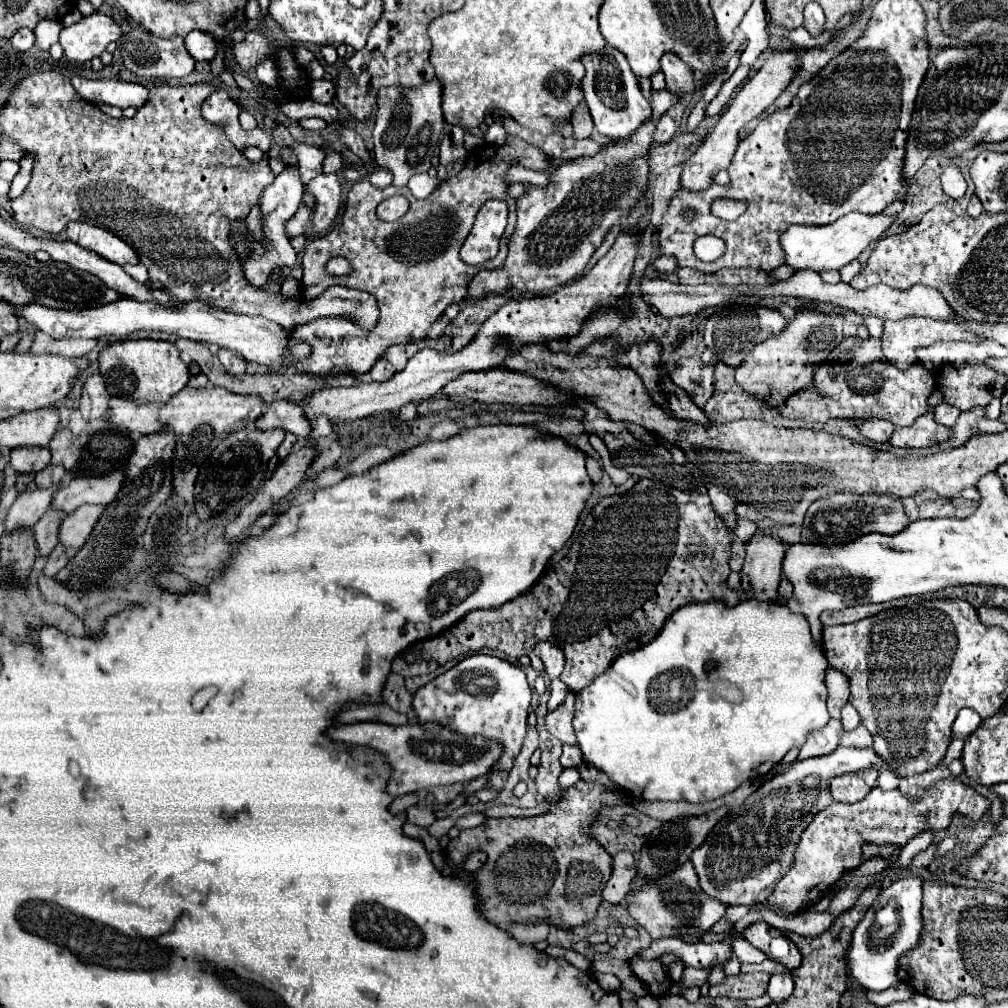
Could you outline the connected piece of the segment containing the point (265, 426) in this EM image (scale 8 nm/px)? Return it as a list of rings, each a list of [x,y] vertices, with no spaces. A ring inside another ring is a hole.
[[[276,400],[268,406],[266,414],[262,418],[258,418],[256,426],[260,430],[274,430],[274,428],[284,428],[292,434],[296,434],[297,442],[293,447],[293,450],[298,450],[311,443],[310,432],[312,426],[310,426],[310,420],[306,418],[304,410],[290,402],[290,400]]]

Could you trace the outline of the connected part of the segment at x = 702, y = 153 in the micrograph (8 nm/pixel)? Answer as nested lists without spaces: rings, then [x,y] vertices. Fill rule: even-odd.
[[[782,50],[772,54],[762,68],[740,88],[740,92],[736,94],[736,98],[732,100],[732,104],[728,106],[728,110],[720,116],[718,124],[714,126],[714,130],[706,136],[706,140],[700,144],[700,148],[684,162],[684,170],[682,170],[682,186],[684,188],[708,188],[712,184],[712,178],[716,174],[716,170],[726,170],[730,166],[730,160],[738,148],[738,134],[740,130],[754,118],[758,118],[792,82],[794,74],[798,72],[800,66],[800,58],[798,58],[798,50]]]

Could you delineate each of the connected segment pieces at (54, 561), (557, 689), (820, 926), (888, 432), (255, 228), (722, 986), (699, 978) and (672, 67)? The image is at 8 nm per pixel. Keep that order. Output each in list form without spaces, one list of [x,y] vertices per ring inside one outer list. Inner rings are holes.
[[[60,542],[60,544],[52,550],[52,554],[48,556],[48,564],[46,564],[46,568],[44,568],[44,574],[56,576],[58,570],[62,570],[62,568],[66,566],[66,562],[68,562],[68,556],[64,554],[64,544]]]
[[[559,678],[553,679],[550,685],[550,698],[547,703],[548,711],[554,711],[563,702],[567,693],[567,686]]]
[[[762,910],[762,920],[766,920],[770,926],[778,928],[784,934],[796,933],[804,936],[818,936],[828,930],[830,922],[834,920],[830,910],[824,912],[814,912],[814,910],[804,910],[798,916],[781,917],[774,912]]]
[[[864,420],[860,424],[860,432],[870,442],[886,442],[894,432],[894,424],[886,422],[886,420]]]
[[[258,205],[252,208],[245,222],[246,222],[248,230],[254,235],[255,240],[259,244],[265,246],[266,242],[263,237],[260,209]]]
[[[766,972],[728,976],[728,978],[724,978],[724,982],[710,988],[710,996],[726,996],[726,998],[764,996],[768,980],[770,980],[770,974],[766,974]]]
[[[690,966],[690,970],[684,970],[684,976],[682,976],[680,984],[682,986],[702,986],[710,972],[712,972],[712,966],[710,968],[694,968],[694,966]]]
[[[664,54],[662,72],[666,76],[666,88],[670,88],[670,92],[682,92],[684,96],[694,90],[694,74],[690,74],[690,68],[676,54]]]

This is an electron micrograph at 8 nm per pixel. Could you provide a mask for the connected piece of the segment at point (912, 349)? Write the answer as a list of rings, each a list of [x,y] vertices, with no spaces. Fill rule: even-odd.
[[[906,318],[898,322],[886,322],[882,334],[882,350],[890,364],[898,366],[900,370],[916,364],[916,348],[930,346],[938,340],[946,342],[984,342],[972,332],[966,332],[962,326],[944,324],[938,320],[924,320],[924,318]]]

